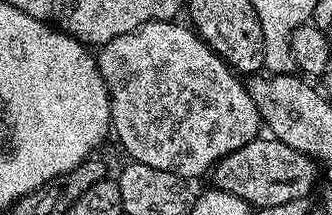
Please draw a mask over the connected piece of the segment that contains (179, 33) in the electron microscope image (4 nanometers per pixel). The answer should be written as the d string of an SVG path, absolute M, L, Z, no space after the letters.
M177 21L145 23L131 33L123 33L123 37L115 37L111 41L100 44L99 50L96 52L97 68L107 85L112 134L114 136L117 134L122 149L129 154L128 158L134 163L151 165L151 169L163 169L167 173L175 173L181 176L186 181L193 181L196 175L201 175L204 171L205 174L212 172L216 163L223 157L227 157L227 153L235 153L235 149L243 149L243 145L247 145L253 139L258 138L260 131L257 130L262 130L263 124L255 101L249 95L248 86L238 78L233 68L212 51L209 44L196 31L188 26L185 26L186 28L180 27L179 24L180 22Z

